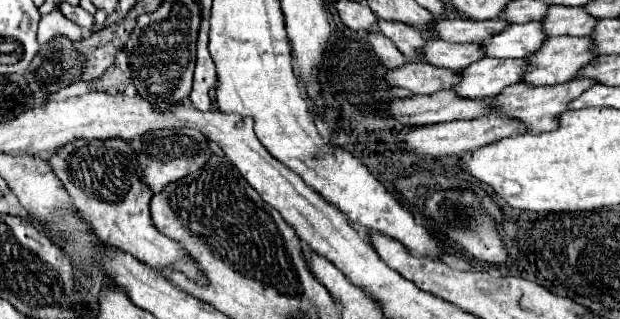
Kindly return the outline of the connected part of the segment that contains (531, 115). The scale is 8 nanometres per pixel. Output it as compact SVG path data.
M577 78L565 84L553 84L553 86L533 86L533 84L517 84L517 86L509 86L505 92L501 92L501 96L497 96L493 100L493 104L497 104L497 112L499 114L507 114L513 116L517 120L521 120L529 132L549 132L553 128L559 126L559 116L569 110L569 104L581 96L585 90L589 90L591 86L599 84L597 80L591 78Z

